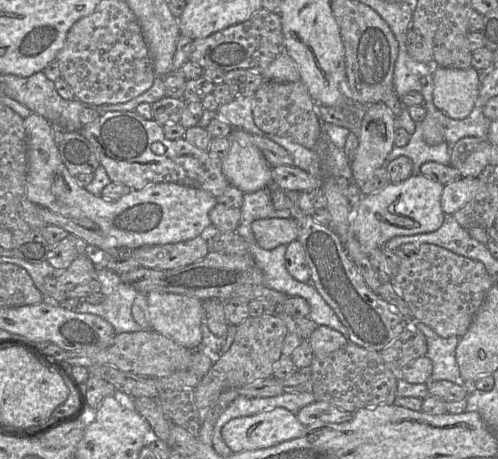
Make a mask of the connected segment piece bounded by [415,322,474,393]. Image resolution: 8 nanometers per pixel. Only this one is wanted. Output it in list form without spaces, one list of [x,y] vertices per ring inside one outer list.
[[[415,322],[415,325],[425,335],[427,340],[427,353],[425,356],[430,358],[433,363],[430,381],[450,381],[465,387],[468,393],[474,389],[472,388],[473,382],[467,382],[461,377],[456,361],[456,348],[461,337],[442,338],[429,326],[421,322]]]

